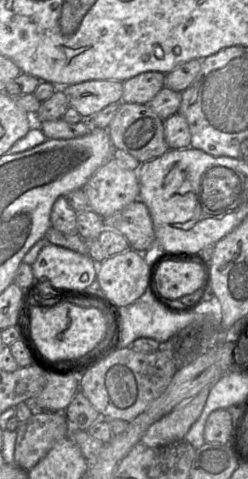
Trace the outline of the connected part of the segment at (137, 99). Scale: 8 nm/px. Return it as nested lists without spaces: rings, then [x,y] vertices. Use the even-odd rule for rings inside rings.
[[[147,71],[123,82],[124,103],[147,104],[165,85],[165,74]]]

